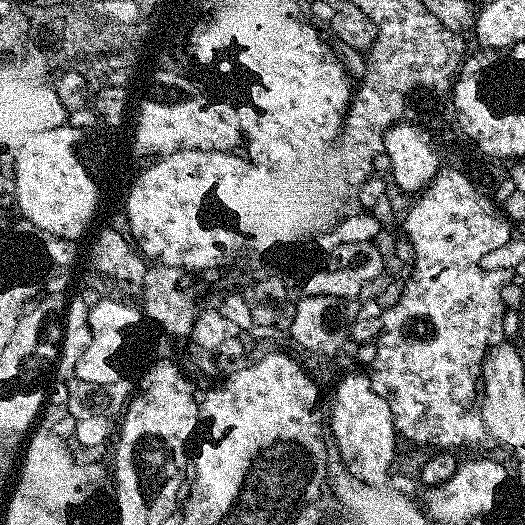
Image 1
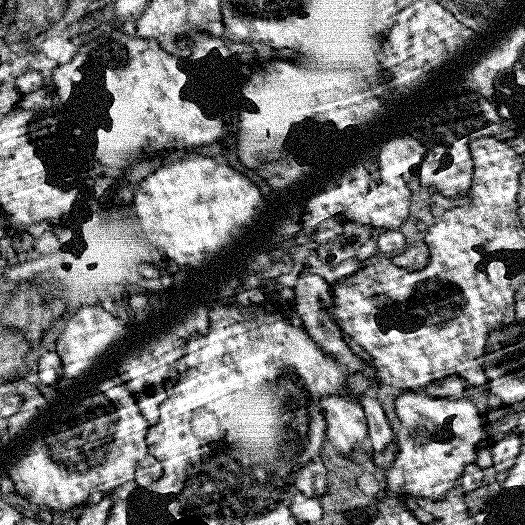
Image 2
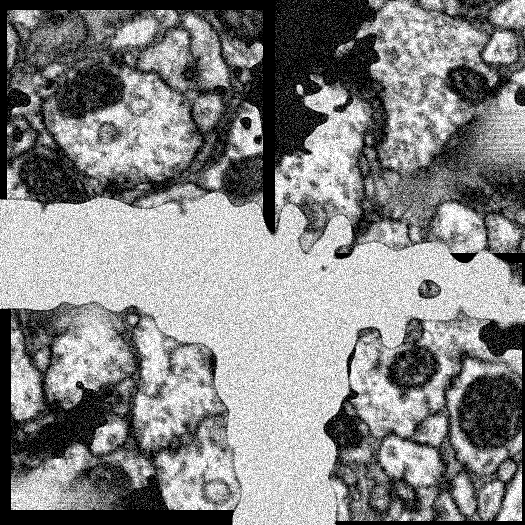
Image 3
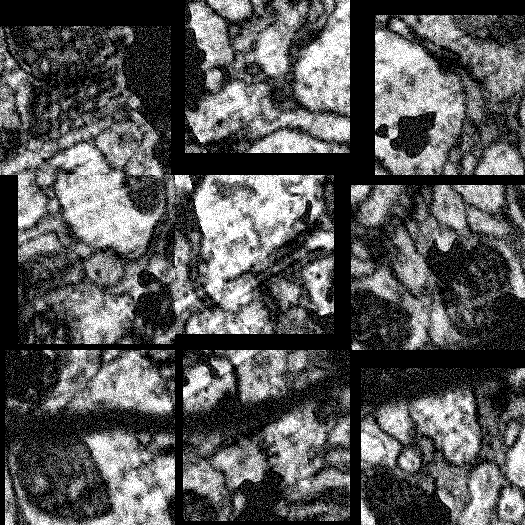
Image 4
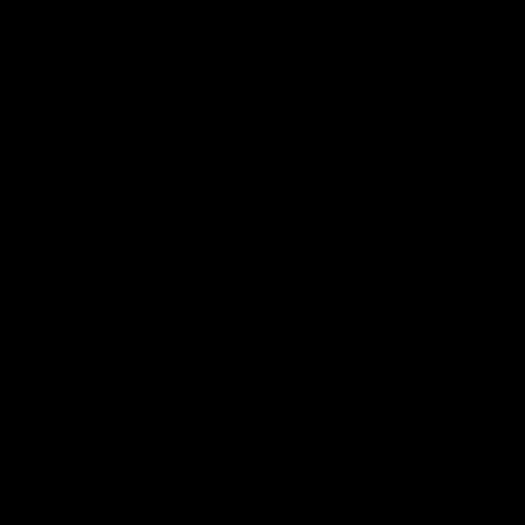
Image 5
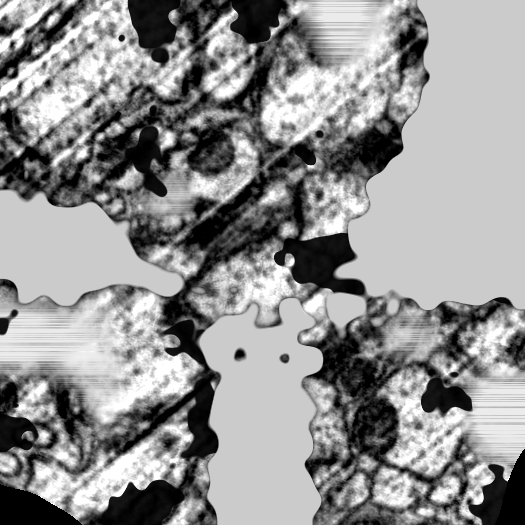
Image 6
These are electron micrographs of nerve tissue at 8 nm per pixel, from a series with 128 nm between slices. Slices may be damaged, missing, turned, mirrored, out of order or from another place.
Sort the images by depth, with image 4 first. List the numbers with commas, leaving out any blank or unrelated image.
4, 6, 1, 2, 3

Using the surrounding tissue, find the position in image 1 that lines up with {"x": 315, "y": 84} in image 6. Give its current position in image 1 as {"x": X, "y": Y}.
{"x": 271, "y": 416}

